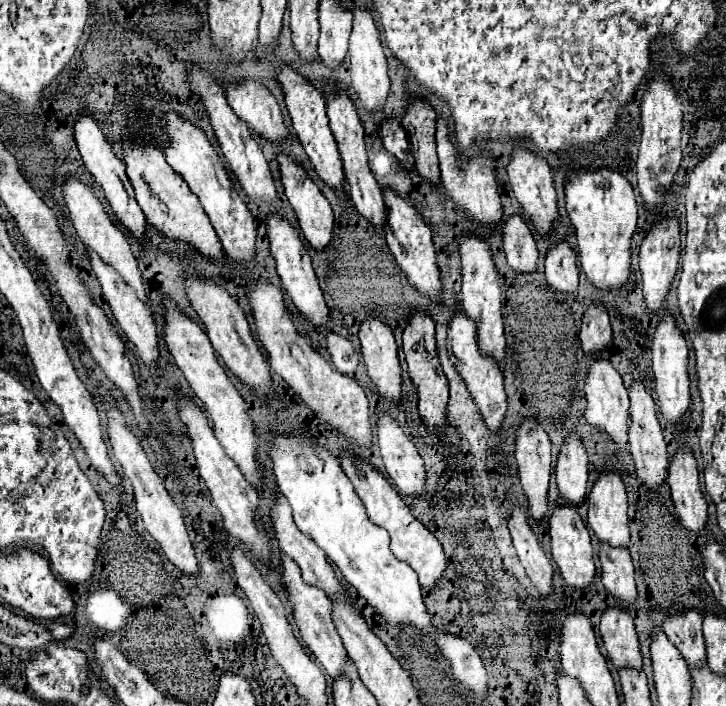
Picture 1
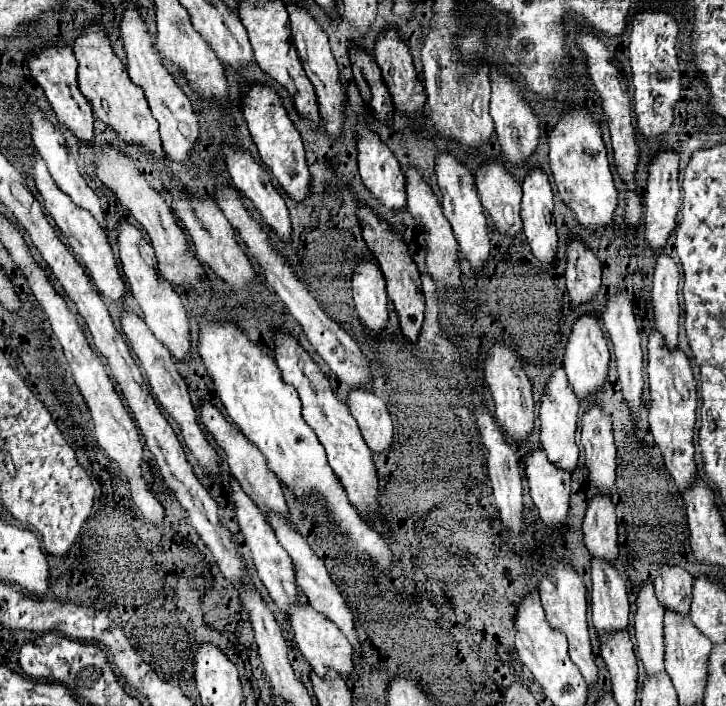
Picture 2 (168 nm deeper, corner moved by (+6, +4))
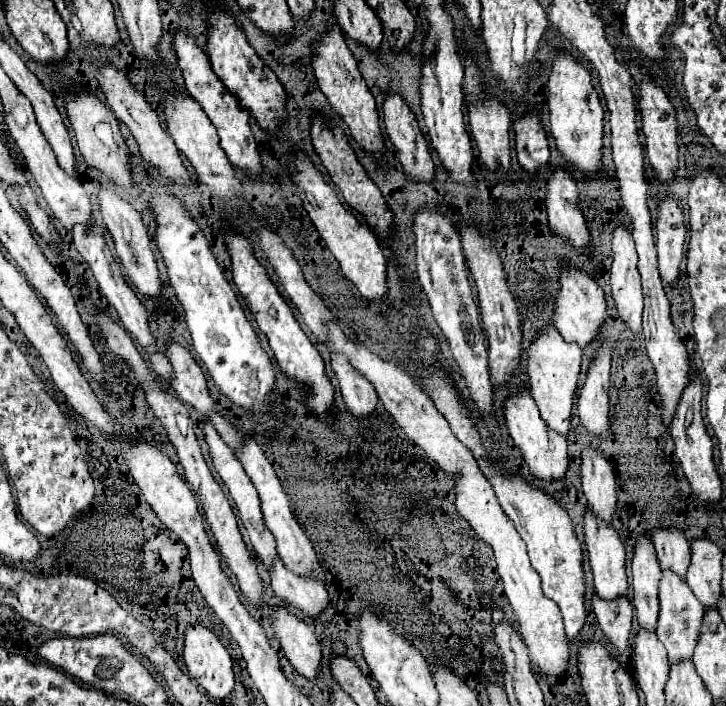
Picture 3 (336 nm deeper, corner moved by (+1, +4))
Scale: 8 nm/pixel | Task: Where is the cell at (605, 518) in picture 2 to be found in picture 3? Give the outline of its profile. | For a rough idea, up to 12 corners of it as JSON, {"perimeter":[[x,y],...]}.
{"perimeter":[[599,448],[581,454],[581,482],[595,518],[613,522],[615,470]]}

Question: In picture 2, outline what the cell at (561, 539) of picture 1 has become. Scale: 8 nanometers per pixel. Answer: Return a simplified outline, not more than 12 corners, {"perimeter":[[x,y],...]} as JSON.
{"perimeter":[[542,448],[524,456],[524,474],[542,520],[562,528],[570,474]]}

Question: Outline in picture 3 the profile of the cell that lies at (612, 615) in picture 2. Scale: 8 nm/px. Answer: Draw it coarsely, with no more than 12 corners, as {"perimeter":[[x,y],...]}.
{"perimeter":[[585,514],[601,600],[627,596],[625,548],[611,524]]}

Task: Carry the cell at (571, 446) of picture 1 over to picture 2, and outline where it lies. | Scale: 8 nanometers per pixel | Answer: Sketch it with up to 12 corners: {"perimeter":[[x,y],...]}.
{"perimeter":[[562,366],[540,396],[540,442],[548,460],[578,462],[580,402]]}

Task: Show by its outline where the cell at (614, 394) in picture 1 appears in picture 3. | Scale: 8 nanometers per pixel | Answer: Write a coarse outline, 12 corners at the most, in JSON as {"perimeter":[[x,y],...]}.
{"perimeter":[[565,268],[555,328],[579,348],[607,318],[601,286]]}

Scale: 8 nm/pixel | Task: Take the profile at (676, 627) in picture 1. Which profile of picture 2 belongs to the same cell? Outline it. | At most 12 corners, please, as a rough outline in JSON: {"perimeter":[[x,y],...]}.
{"perimeter":[[680,566],[654,574],[664,608],[686,614],[692,602],[692,576]]}

